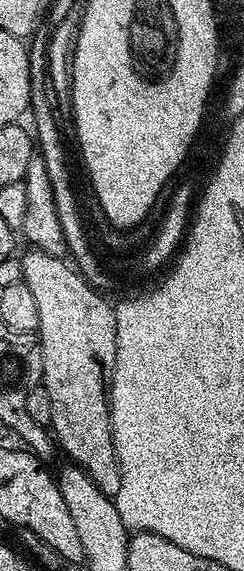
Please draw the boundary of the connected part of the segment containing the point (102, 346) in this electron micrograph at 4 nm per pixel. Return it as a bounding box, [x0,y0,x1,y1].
[22,248,121,497]

